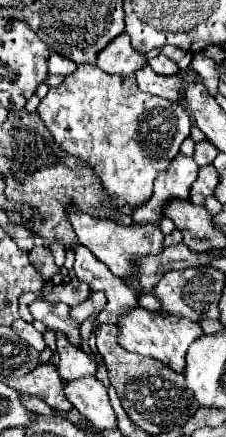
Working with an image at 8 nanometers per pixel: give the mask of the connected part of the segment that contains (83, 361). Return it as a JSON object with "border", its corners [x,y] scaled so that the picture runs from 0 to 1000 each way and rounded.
{"border":[[[243,757],[252,776],[252,808],[261,808],[261,858],[279,872],[376,863],[376,858],[420,858],[420,831],[376,812],[350,794],[314,789],[296,771],[261,757]]]}

